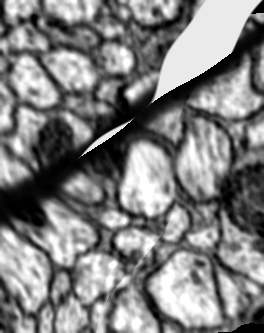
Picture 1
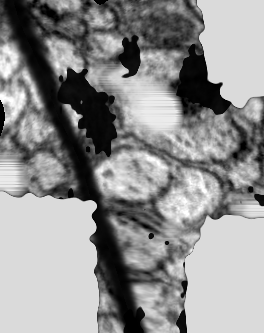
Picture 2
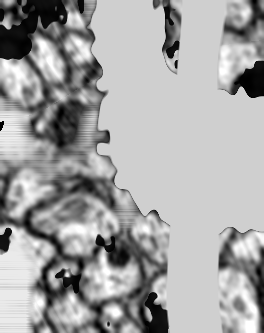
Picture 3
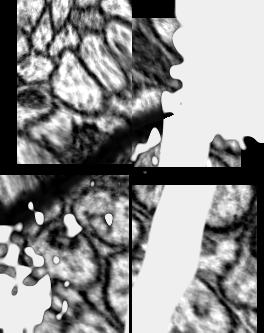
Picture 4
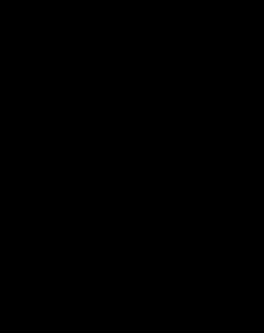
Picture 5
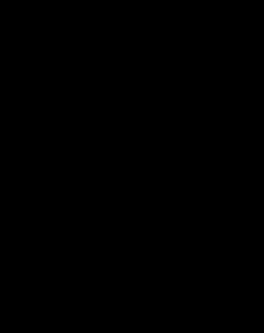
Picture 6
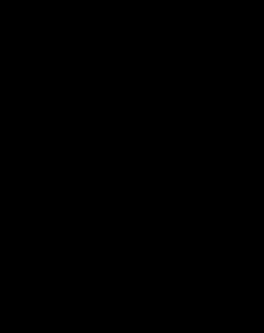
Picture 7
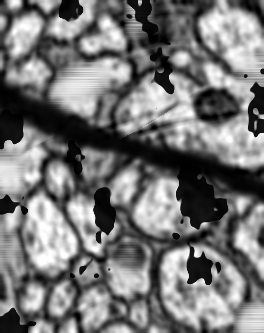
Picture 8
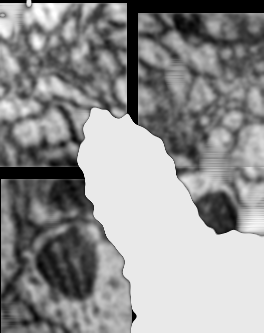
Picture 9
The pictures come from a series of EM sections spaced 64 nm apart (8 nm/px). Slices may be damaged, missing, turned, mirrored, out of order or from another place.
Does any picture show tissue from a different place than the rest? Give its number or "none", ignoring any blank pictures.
9

